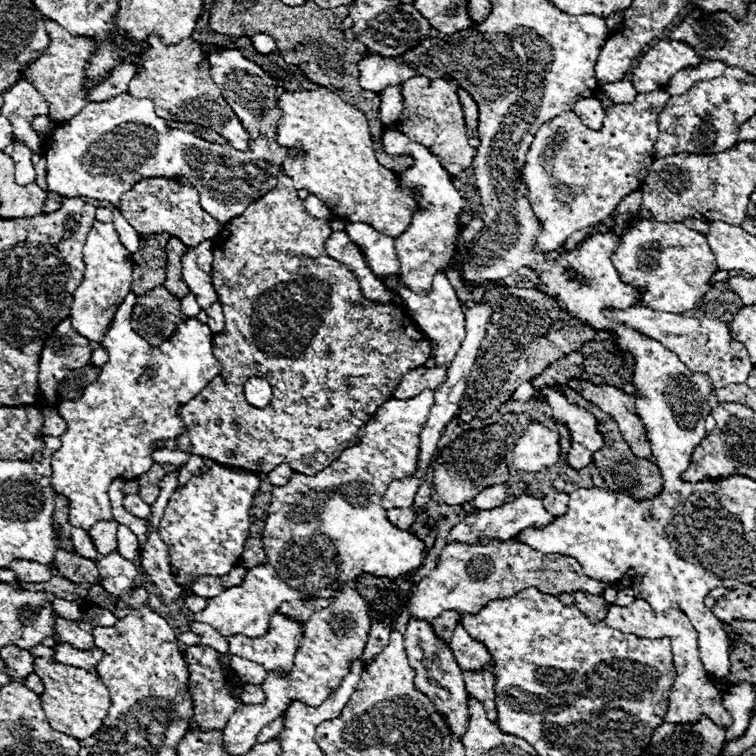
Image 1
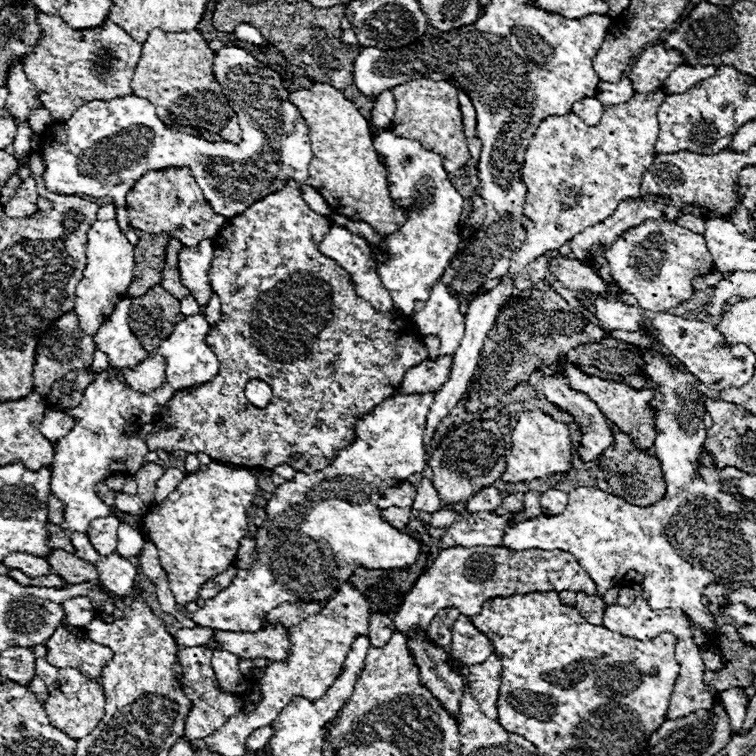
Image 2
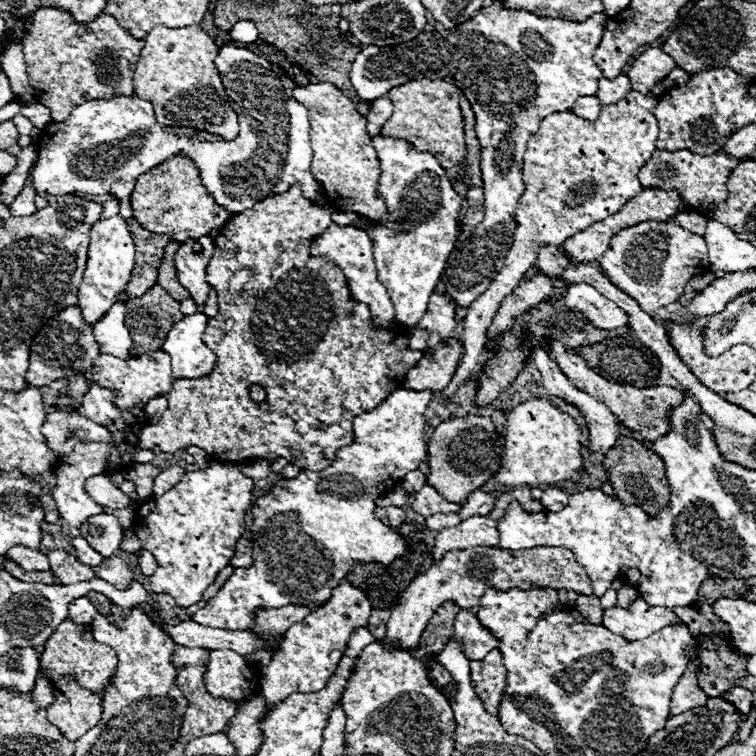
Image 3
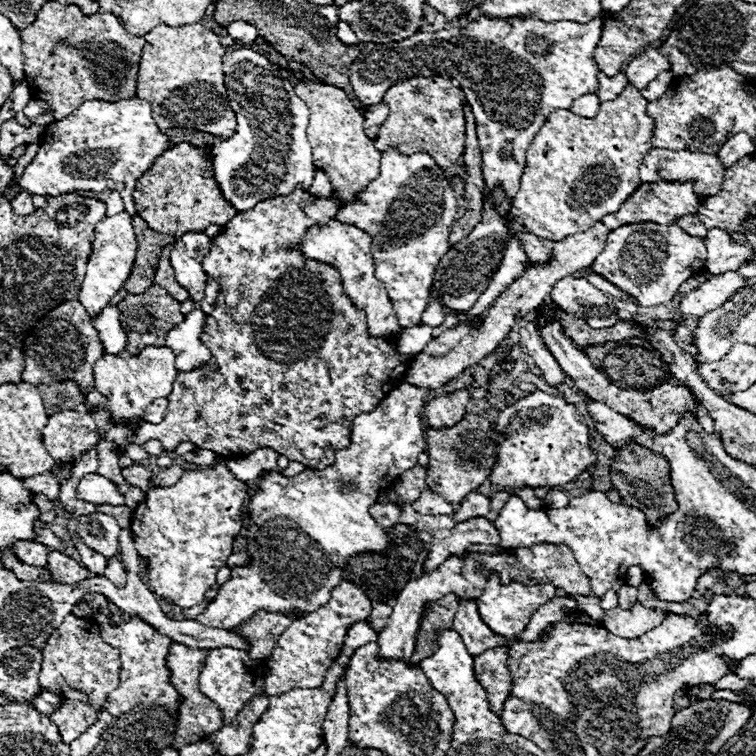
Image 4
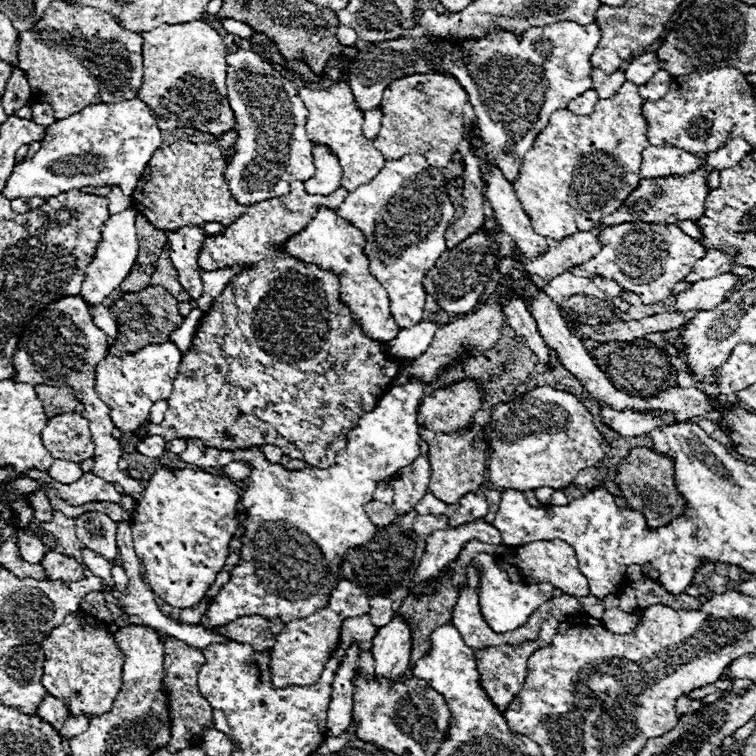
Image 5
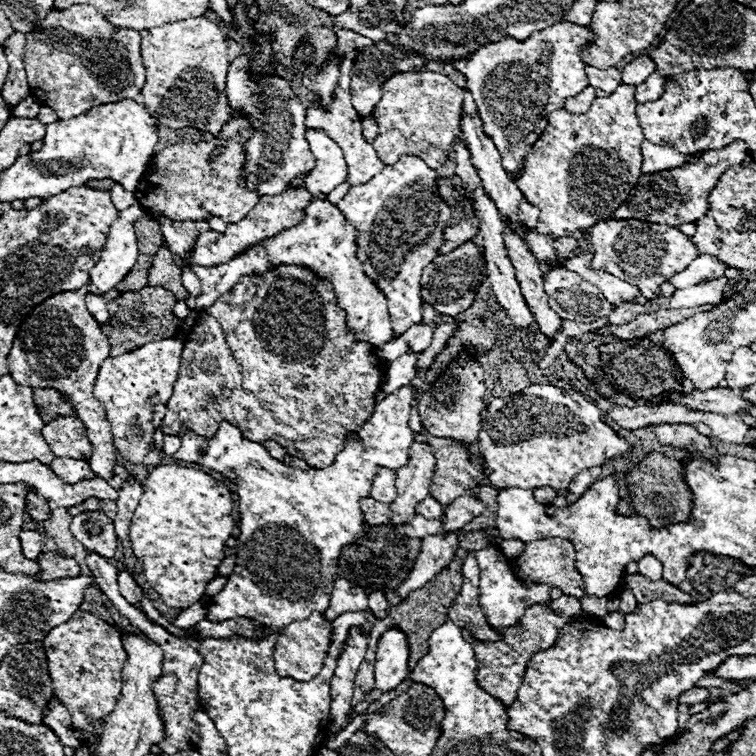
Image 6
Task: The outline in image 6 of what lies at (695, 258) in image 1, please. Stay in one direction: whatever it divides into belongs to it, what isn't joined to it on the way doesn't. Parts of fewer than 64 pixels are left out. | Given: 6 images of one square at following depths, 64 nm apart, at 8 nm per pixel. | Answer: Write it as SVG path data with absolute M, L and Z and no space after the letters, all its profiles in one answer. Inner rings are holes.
M614 218L600 220L598 224L586 230L578 230L566 238L560 238L554 242L554 248L560 254L560 258L566 258L568 252L574 248L574 244L580 242L582 238L586 238L594 246L592 268L602 268L618 276L620 280L626 280L638 286L642 290L642 296L646 296L648 300L656 296L658 286L666 278L686 268L698 256L696 246L678 228L672 228L666 224L652 224L652 222L640 222L640 220L614 220Z

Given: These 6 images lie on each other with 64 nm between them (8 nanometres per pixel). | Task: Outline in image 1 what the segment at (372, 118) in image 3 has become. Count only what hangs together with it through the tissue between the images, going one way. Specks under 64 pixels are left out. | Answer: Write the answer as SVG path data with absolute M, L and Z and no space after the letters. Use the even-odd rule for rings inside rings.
M390 86L380 94L380 108L378 108L378 118L382 126L392 126L402 112L402 96L400 96L400 86Z

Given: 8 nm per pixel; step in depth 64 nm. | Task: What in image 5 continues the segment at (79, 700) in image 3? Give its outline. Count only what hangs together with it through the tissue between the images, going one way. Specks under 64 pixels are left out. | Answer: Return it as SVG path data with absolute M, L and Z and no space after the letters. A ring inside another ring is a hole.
M70 716L70 720L66 720L66 724L62 726L62 730L60 730L60 732L62 732L64 736L74 738L74 736L78 736L78 734L86 732L88 724L90 724L90 718L88 718L88 716L78 716L78 718Z

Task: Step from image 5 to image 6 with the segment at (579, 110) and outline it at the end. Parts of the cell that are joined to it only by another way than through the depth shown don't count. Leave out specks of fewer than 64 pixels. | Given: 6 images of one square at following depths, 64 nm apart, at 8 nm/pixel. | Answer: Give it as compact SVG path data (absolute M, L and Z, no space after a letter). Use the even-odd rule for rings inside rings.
M586 86L586 88L584 88L582 92L578 92L576 96L566 98L566 102L564 102L564 110L574 112L574 114L582 114L582 112L586 112L586 110L590 108L590 104L592 104L594 98L596 98L596 96L594 96L594 88Z

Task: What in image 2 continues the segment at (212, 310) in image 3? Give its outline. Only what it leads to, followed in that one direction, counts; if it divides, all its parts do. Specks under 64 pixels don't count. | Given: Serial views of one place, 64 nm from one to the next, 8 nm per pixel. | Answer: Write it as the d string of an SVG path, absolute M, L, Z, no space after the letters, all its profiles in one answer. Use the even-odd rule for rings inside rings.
M212 294L210 302L202 308L202 314L206 316L206 320L208 320L210 324L216 324L216 322L220 320L222 312L220 312L220 302L218 302L218 296L216 296L216 294Z

